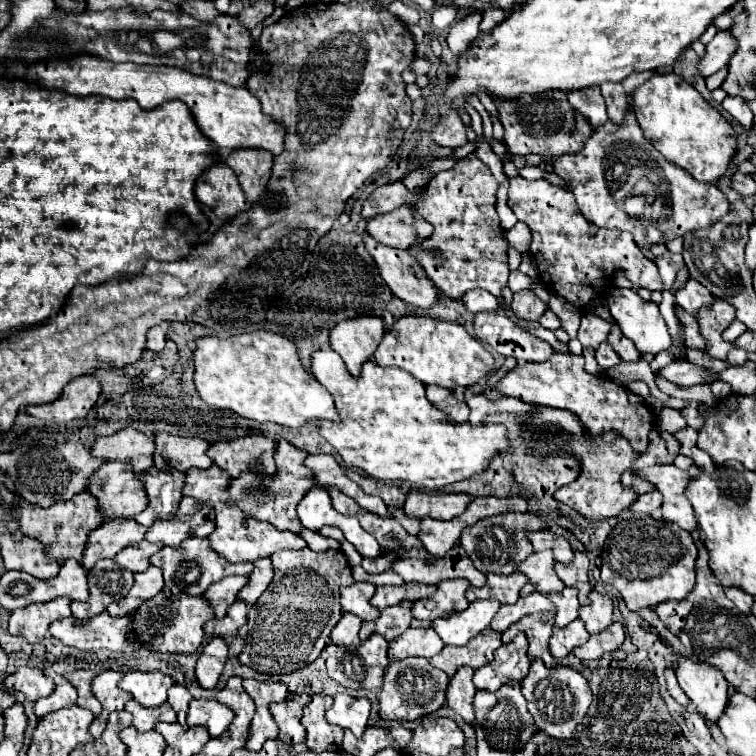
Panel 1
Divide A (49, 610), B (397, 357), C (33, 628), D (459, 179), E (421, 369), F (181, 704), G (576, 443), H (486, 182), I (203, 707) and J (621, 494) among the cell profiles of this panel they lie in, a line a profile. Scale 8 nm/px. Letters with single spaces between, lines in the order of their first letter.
A C
B E
D H
F
G J
I

